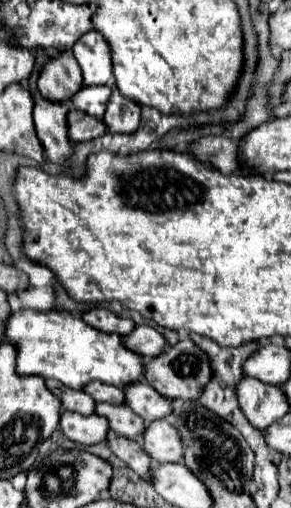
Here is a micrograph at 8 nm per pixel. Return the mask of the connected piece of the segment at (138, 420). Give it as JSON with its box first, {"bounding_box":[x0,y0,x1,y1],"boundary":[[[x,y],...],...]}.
{"bounding_box":[96,403,146,439],"boundary":[[[98,403],[96,413],[104,415],[110,423],[110,429],[122,437],[138,439],[142,437],[142,429],[146,429],[142,417],[138,417],[128,405],[110,405],[110,403]]]}

